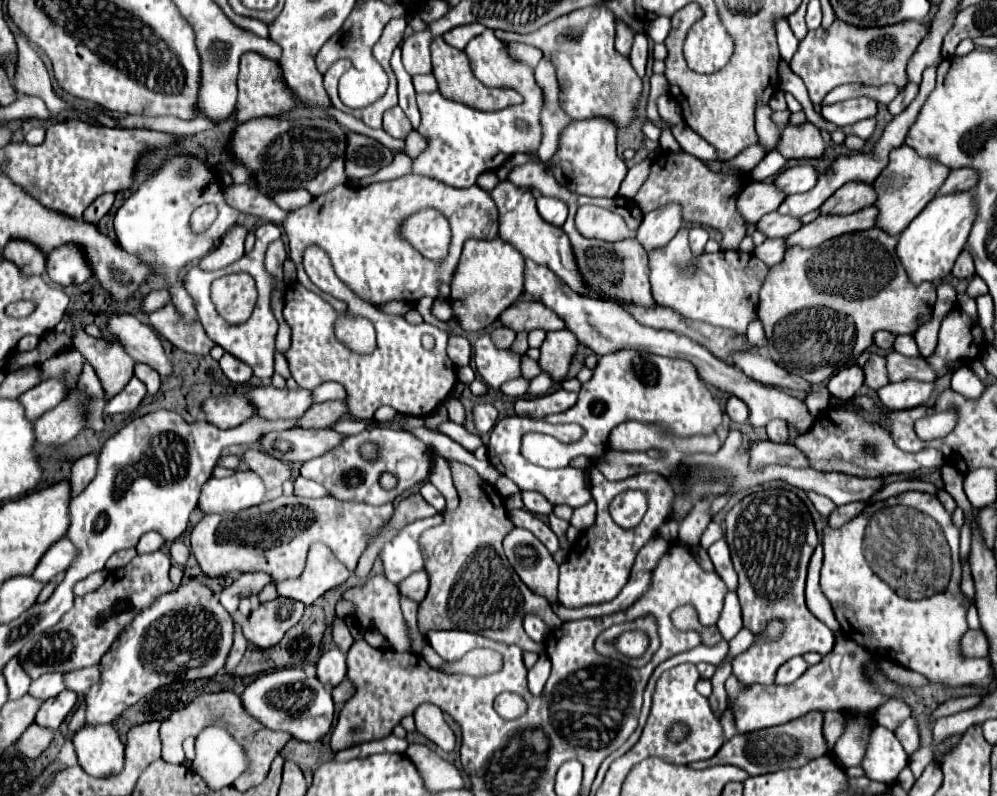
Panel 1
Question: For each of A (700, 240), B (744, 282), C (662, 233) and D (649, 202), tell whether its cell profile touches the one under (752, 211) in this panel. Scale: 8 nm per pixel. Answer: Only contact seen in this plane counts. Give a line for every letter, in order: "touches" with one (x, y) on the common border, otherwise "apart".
A: apart
B: apart
C: apart
D: touches (738, 208)

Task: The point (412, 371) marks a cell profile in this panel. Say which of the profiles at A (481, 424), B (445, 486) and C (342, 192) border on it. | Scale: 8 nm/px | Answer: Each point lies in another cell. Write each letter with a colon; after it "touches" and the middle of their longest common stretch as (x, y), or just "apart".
A: apart
B: apart
C: touches (334, 273)

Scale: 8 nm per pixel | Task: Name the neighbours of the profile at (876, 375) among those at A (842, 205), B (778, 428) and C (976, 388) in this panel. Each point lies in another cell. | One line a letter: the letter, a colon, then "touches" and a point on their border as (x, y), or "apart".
A: apart
B: apart
C: apart

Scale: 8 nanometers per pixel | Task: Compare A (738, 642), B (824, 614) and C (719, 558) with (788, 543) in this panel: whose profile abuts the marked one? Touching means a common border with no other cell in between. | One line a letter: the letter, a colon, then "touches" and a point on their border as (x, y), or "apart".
A: touches (753, 634)
B: touches (805, 596)
C: touches (733, 565)

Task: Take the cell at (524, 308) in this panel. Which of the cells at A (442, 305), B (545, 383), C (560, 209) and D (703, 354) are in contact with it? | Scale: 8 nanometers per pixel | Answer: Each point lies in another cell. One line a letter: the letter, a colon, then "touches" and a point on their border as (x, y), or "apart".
A: apart
B: apart
C: apart
D: touches (553, 311)

